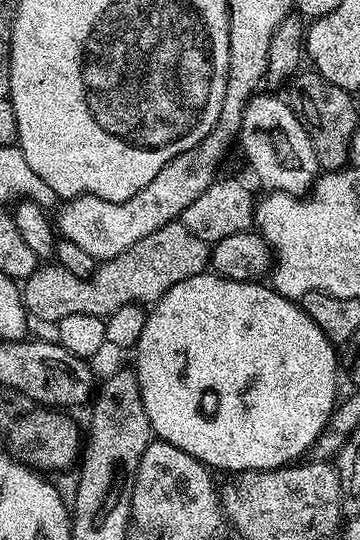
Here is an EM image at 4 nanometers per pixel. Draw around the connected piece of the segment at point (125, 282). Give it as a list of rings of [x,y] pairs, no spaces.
[[[173,222],[154,230],[154,234],[146,234],[142,242],[134,242],[130,250],[122,250],[114,258],[103,261],[91,276],[70,274],[62,265],[55,262],[41,263],[28,275],[22,284],[24,306],[29,316],[37,316],[47,324],[54,324],[57,320],[67,318],[70,314],[94,314],[95,316],[108,317],[114,310],[127,304],[151,306],[170,290],[170,286],[178,286],[178,282],[186,282],[186,278],[201,275],[210,264],[210,246],[198,234],[190,234],[186,226]]]

